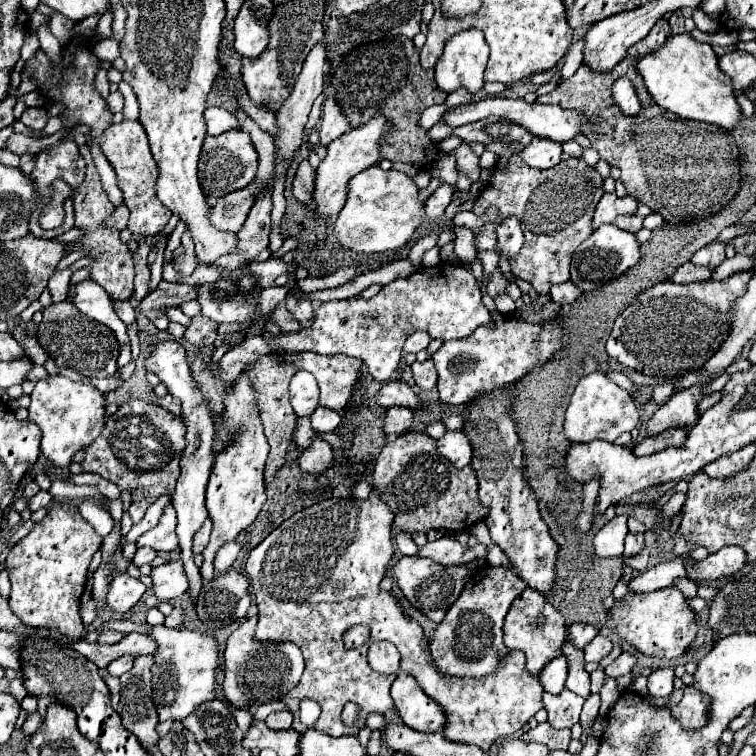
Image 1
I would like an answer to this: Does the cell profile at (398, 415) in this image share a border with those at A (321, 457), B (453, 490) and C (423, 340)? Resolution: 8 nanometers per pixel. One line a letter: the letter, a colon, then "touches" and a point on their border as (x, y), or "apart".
A: apart
B: touches (399, 435)
C: apart

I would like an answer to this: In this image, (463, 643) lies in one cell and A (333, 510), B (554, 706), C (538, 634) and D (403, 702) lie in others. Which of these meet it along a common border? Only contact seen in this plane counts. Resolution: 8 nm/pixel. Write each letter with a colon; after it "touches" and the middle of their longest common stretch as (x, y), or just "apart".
A: touches (461, 677)
B: apart
C: touches (504, 618)
D: apart

